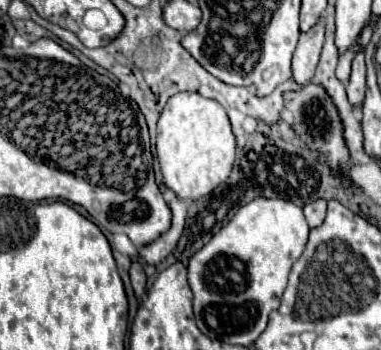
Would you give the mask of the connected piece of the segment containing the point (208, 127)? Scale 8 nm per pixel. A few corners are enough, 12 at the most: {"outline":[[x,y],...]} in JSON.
{"outline":[[173,95],[157,121],[165,185],[199,199],[223,183],[235,135],[223,105]]}

